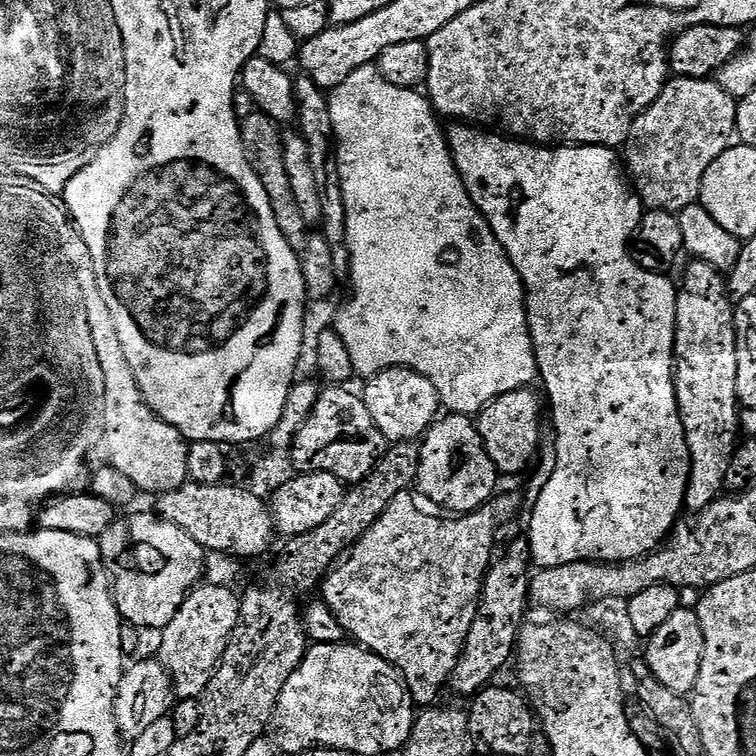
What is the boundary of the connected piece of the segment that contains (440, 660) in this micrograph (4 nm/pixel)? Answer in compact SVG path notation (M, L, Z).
M411 491L398 494L398 498L394 498L394 502L390 502L390 506L386 506L386 514L382 514L382 518L378 518L378 522L374 522L374 526L370 530L366 530L364 537L353 544L350 551L337 563L324 578L322 585L322 599L324 605L332 611L332 617L339 622L340 627L359 647L367 648L373 652L375 656L380 656L383 660L391 664L397 672L400 673L401 680L404 681L408 695L416 706L432 706L437 703L436 700L440 696L440 687L447 685L452 678L452 671L460 657L462 646L466 642L466 634L470 630L470 622L472 621L472 613L476 611L476 606L480 598L480 591L484 585L484 575L488 572L494 559L496 548L496 531L511 518L516 512L516 500L512 496L497 495L495 499L484 505L477 512L465 512L457 515L455 518L445 518L443 515L431 516L428 512L423 512L418 505L412 501L413 493Z

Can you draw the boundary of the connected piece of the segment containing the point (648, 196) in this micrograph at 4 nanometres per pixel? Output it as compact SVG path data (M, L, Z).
M677 76L669 79L651 106L636 116L630 126L628 140L622 145L622 164L645 209L657 208L679 214L686 206L699 201L700 182L706 170L726 149L737 143L737 103L737 97L726 94L713 79L695 80Z

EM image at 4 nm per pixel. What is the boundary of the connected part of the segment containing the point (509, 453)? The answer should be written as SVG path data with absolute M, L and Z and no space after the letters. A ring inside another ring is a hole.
M526 387L519 388L510 394L502 394L498 398L494 398L494 402L490 402L475 417L474 423L484 443L486 454L501 477L516 476L519 472L524 471L527 473L529 471L528 463L531 460L533 463L537 459L542 443L542 437L540 437L540 402L542 406L542 400L541 397L539 400L532 391L531 387Z

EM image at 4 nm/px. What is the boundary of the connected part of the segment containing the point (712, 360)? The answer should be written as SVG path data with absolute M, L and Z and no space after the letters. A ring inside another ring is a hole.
M692 260L689 268L684 272L684 281L679 281L676 293L676 350L674 353L674 375L676 378L676 401L680 411L680 421L684 427L684 437L688 447L688 480L684 490L683 507L692 511L692 514L700 513L706 506L710 506L721 499L725 491L724 479L726 470L730 466L730 458L738 447L738 401L736 398L736 371L738 370L738 358L736 357L736 321L734 319L734 304L730 299L730 293L726 287L725 277L714 266L710 266L701 260Z

